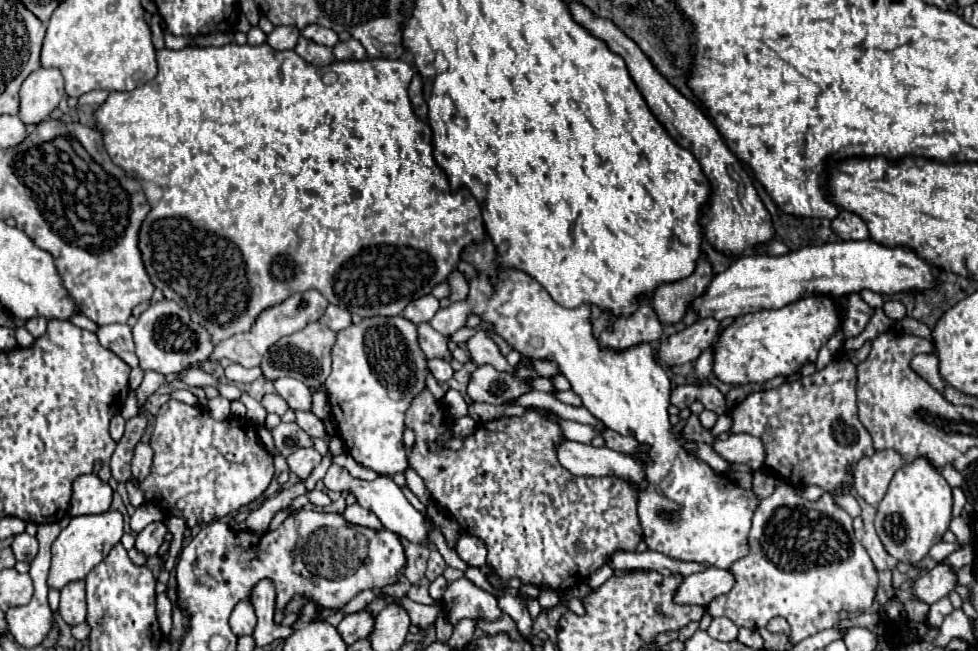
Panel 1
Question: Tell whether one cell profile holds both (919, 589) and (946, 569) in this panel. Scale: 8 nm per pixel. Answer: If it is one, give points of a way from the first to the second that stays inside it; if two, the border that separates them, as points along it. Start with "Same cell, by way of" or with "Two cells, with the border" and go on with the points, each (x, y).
Same cell, by way of (930, 590), (937, 576)

